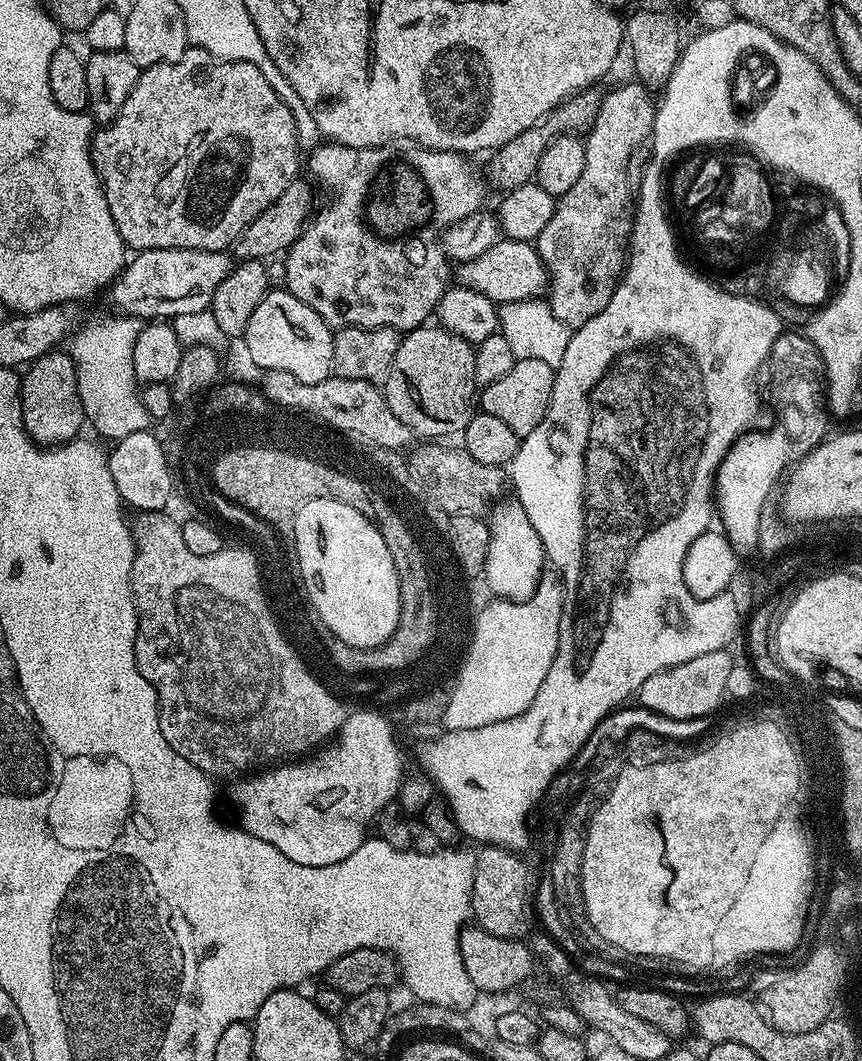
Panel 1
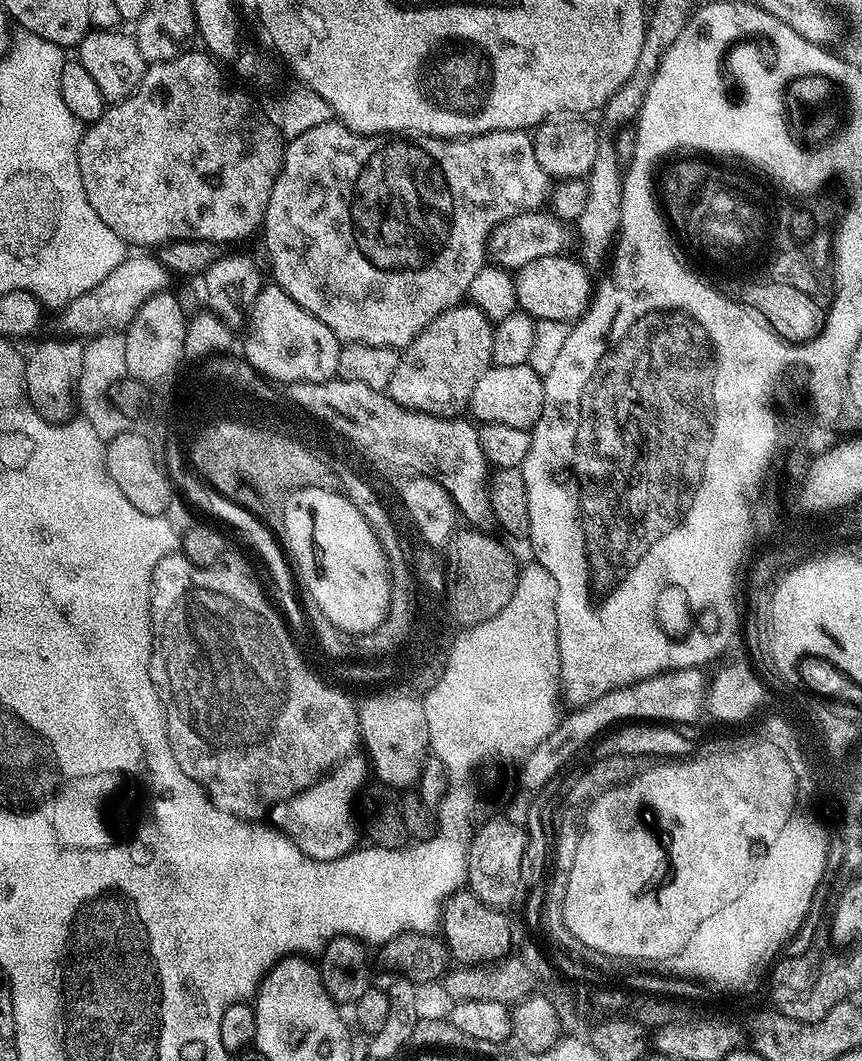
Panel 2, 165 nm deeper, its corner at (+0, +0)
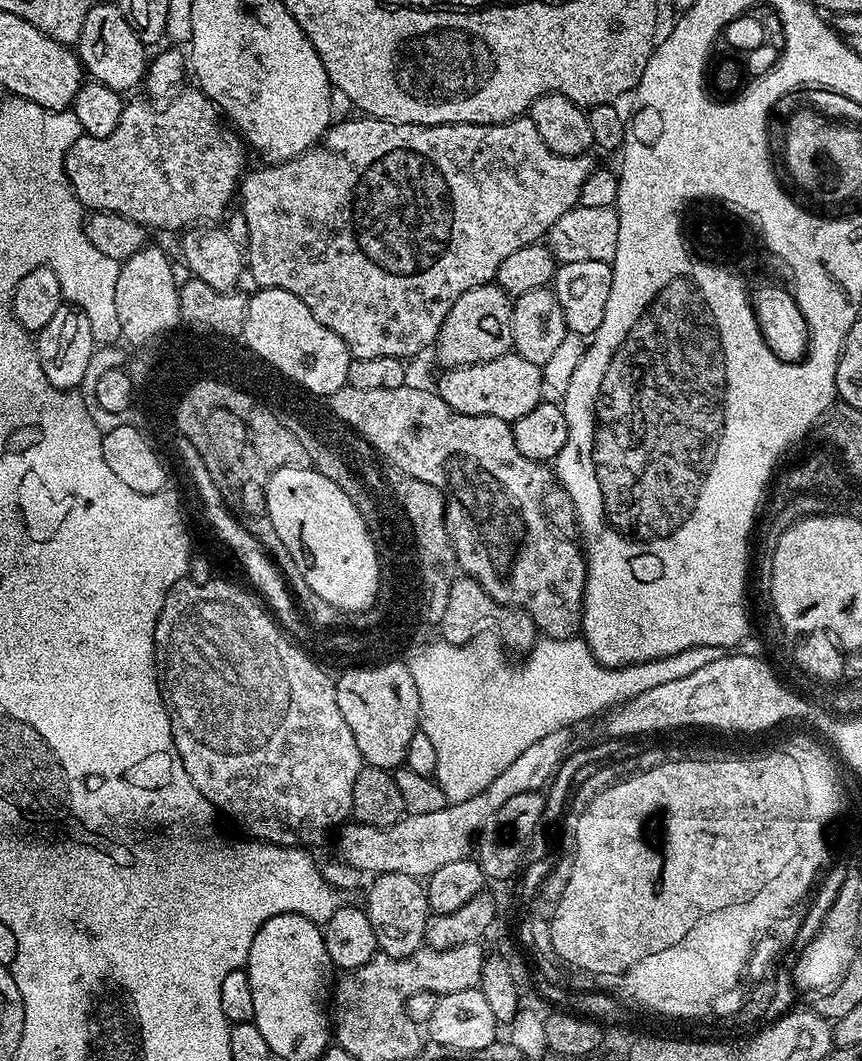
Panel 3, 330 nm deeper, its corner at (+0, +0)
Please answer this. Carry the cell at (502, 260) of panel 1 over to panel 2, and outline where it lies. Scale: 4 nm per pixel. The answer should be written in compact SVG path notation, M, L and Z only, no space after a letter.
M561 254L550 258L538 258L515 273L516 302L519 311L528 312L533 320L566 322L571 325L580 319L591 304L594 295L594 280L588 277L585 265L579 259L571 260L571 255Z

